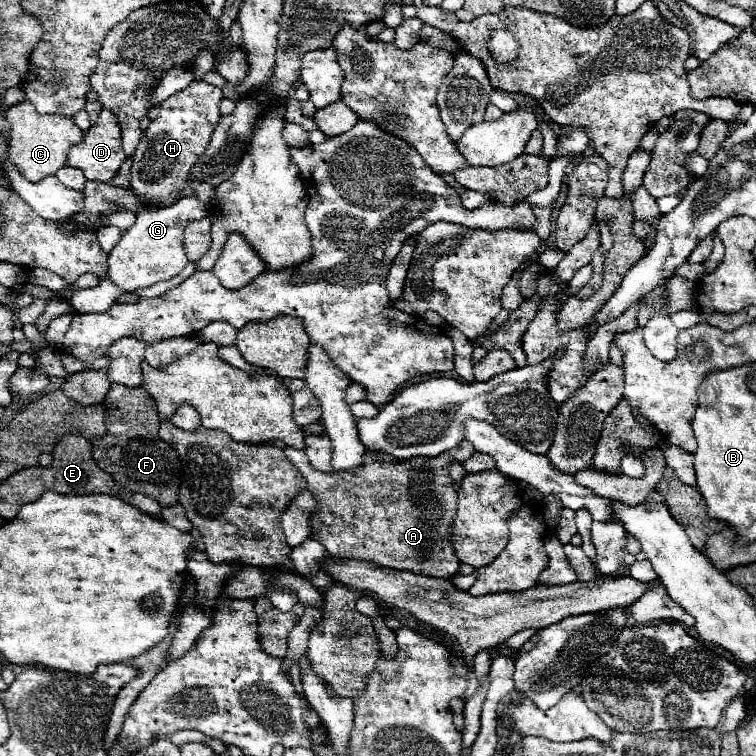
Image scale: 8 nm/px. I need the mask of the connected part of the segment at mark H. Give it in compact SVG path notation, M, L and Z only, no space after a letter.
M194 80L186 90L174 94L172 98L160 104L160 112L156 118L150 120L136 152L132 164L132 188L140 190L152 206L166 206L176 200L176 186L184 186L182 196L196 196L204 204L210 204L216 196L212 186L204 186L202 182L188 182L188 170L196 164L196 160L204 154L206 146L210 144L212 130L220 120L220 106L222 90L206 84L202 80Z

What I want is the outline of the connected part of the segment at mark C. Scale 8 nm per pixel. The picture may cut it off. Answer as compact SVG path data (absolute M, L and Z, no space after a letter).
M20 102L6 110L6 118L12 126L8 158L30 182L40 182L46 176L56 174L66 166L68 150L84 138L84 132L68 116L60 114L38 114L30 102Z

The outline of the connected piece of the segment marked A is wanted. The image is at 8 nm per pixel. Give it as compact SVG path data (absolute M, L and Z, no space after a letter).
M462 440L454 450L448 450L436 458L424 458L414 456L408 460L396 460L396 462L368 462L348 472L320 472L308 464L308 458L304 450L286 448L286 458L298 466L302 476L306 479L308 490L314 494L316 508L310 516L310 538L318 540L330 556L336 558L358 558L358 560L370 560L384 568L394 570L408 570L414 574L424 574L432 578L450 578L458 572L460 560L454 554L452 546L452 522L456 518L456 506L454 506L454 490L438 490L434 486L434 470L450 474L450 466L454 462L462 464L468 460L474 450L468 440Z

